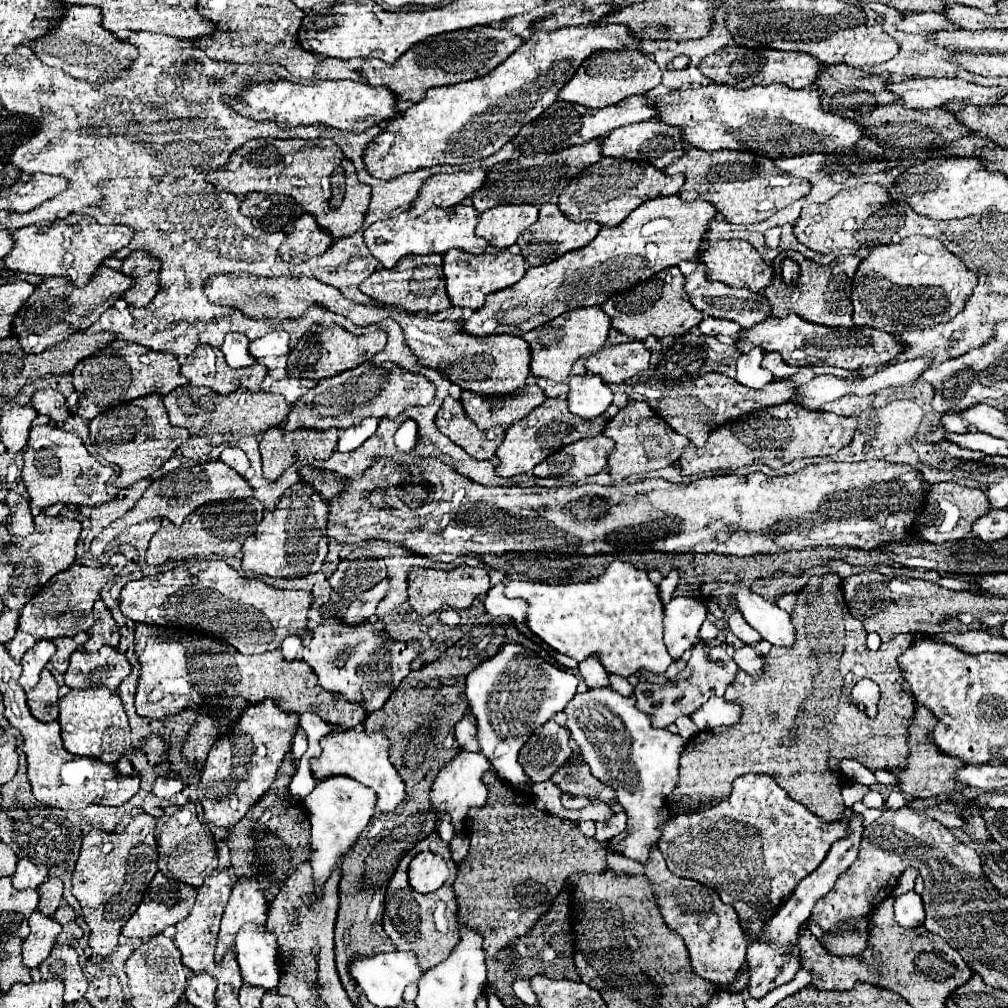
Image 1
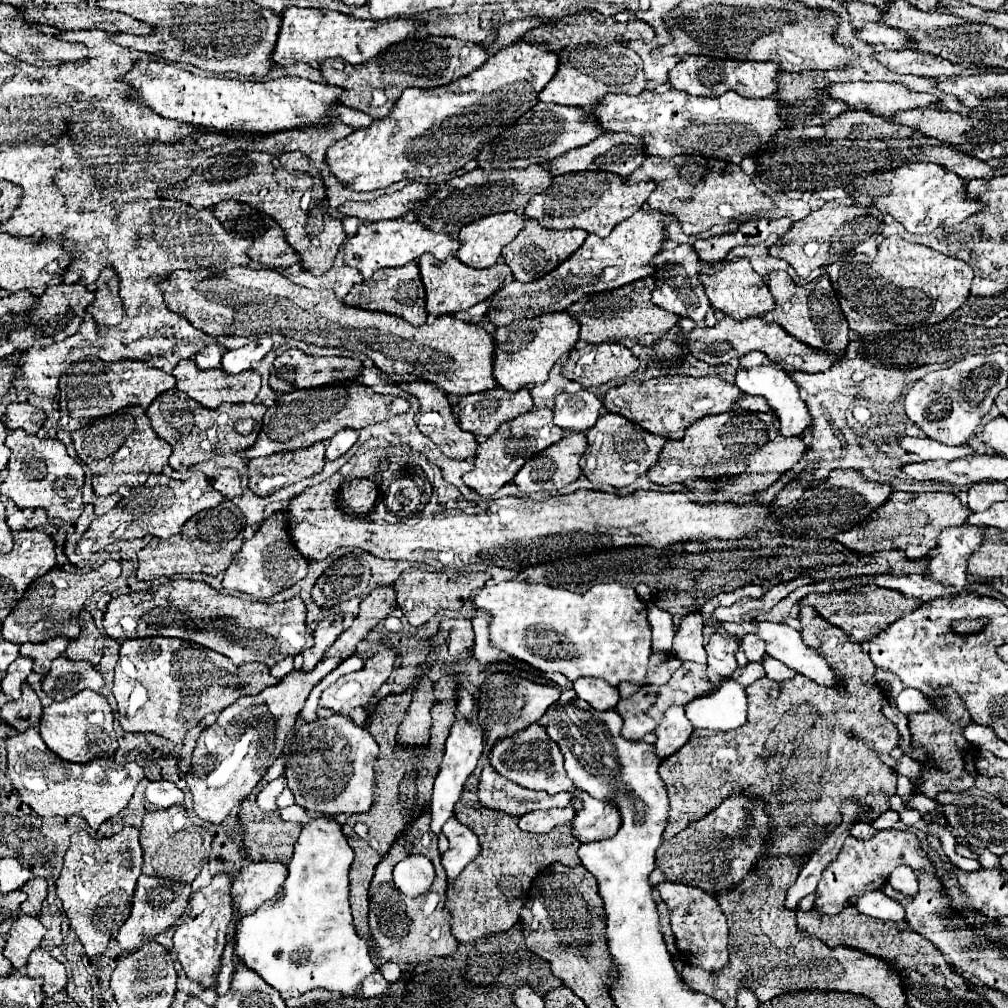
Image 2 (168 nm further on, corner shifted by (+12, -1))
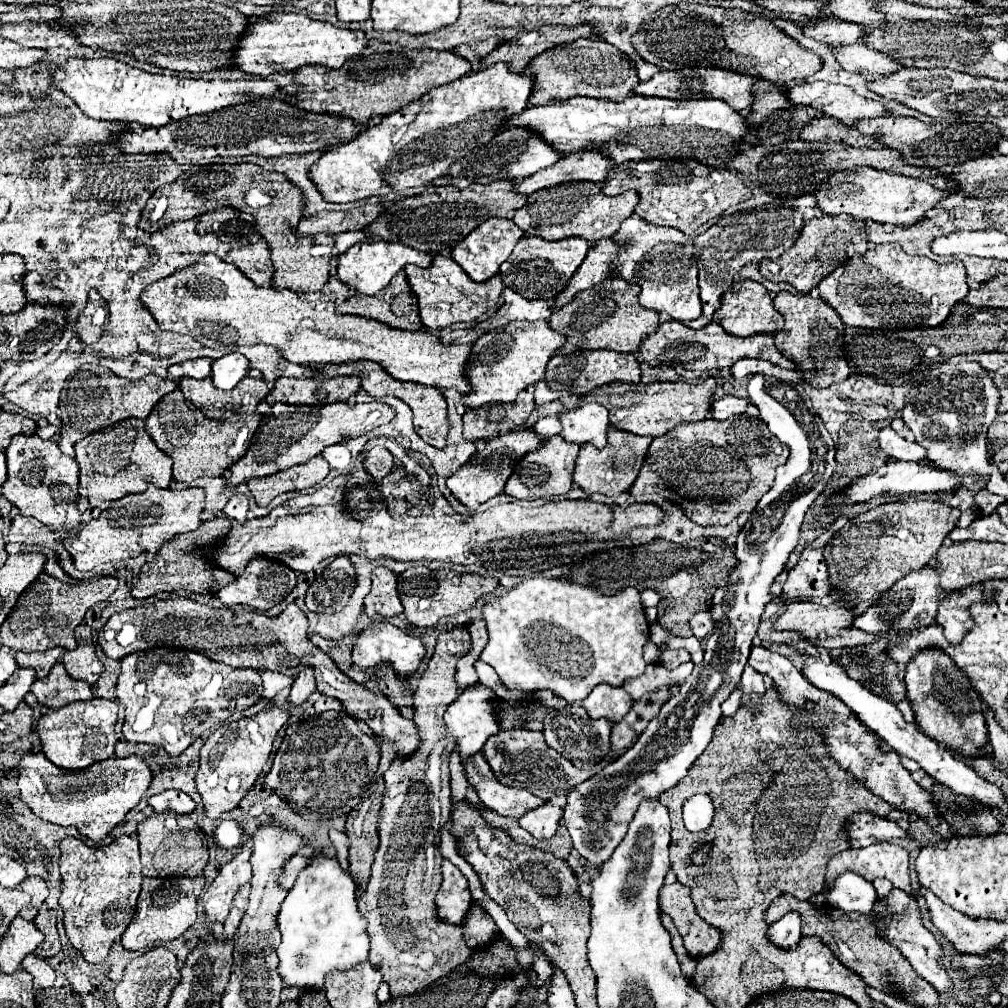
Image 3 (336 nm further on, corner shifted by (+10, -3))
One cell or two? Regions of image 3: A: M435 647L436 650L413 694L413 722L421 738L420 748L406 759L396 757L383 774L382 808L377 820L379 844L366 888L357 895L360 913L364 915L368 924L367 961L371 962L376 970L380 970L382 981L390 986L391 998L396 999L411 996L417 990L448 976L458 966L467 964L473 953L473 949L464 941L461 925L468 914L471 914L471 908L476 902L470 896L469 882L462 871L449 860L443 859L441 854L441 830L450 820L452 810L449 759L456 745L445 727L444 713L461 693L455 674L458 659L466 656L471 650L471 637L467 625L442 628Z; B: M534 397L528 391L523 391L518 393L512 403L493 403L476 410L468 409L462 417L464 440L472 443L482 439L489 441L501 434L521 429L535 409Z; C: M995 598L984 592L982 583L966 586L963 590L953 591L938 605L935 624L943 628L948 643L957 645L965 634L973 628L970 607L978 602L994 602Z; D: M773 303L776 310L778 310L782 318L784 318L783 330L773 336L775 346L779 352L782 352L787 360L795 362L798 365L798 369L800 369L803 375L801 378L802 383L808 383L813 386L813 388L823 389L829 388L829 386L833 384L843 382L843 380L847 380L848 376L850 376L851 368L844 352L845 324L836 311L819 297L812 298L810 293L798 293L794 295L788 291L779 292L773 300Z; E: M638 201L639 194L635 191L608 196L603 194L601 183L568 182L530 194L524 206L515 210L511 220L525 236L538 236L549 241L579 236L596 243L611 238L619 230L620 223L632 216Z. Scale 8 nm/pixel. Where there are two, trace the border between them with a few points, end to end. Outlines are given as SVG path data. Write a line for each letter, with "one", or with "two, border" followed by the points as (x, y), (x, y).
A: two, border (443, 859), (440, 867), (442, 880), (434, 897), (435, 913), (442, 921), (460, 926)
B: one
C: one
D: one
E: one

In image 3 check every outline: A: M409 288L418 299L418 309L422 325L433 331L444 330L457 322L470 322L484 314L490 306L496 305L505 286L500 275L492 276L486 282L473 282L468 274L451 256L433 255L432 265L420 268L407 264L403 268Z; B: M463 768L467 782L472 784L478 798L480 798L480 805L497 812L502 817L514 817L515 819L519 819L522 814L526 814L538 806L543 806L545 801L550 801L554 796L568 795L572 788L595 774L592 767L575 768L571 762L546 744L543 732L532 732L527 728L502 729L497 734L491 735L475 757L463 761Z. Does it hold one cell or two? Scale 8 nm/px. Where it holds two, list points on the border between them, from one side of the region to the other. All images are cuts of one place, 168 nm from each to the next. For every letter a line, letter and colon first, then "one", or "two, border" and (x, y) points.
A: one
B: two, border (481, 750), (485, 762), (499, 781), (510, 786), (527, 789), (545, 800)

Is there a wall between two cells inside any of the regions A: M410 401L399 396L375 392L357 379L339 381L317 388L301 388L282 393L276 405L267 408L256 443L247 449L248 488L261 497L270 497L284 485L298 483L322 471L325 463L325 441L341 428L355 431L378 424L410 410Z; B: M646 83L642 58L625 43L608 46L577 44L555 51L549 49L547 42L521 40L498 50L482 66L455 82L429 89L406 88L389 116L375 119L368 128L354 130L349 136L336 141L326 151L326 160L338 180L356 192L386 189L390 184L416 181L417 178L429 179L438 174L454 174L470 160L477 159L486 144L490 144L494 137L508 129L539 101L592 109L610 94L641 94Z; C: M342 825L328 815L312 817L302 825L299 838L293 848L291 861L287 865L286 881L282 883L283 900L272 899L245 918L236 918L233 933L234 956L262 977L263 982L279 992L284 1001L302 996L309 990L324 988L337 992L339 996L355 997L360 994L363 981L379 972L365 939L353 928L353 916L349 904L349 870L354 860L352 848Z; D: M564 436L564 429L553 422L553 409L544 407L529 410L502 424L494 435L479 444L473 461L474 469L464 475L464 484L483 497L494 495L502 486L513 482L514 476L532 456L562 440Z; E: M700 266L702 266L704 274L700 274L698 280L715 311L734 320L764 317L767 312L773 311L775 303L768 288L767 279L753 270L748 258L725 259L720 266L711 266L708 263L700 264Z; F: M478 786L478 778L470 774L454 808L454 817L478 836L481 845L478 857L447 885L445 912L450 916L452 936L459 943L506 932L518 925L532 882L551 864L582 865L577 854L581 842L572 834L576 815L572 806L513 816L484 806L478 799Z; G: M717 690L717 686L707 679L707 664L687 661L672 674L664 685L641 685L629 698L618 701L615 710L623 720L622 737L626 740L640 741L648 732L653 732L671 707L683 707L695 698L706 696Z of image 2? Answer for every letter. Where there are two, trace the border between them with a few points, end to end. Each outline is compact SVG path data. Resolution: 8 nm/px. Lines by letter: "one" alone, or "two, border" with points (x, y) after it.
A: two, border (323, 442), (285, 450), (247, 460)
B: two, border (559, 51), (557, 71), (537, 95), (539, 100)
C: one
D: one
E: one
F: two, border (519, 816), (517, 824), (523, 830), (535, 833), (549, 831), (559, 823), (572, 823)
G: one

